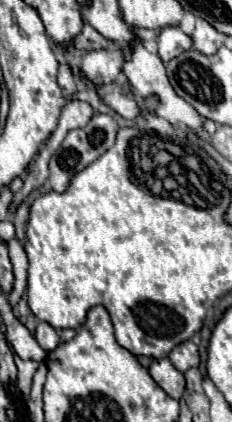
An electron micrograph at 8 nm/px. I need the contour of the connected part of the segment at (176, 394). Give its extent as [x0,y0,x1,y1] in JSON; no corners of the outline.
[148,358,184,400]

